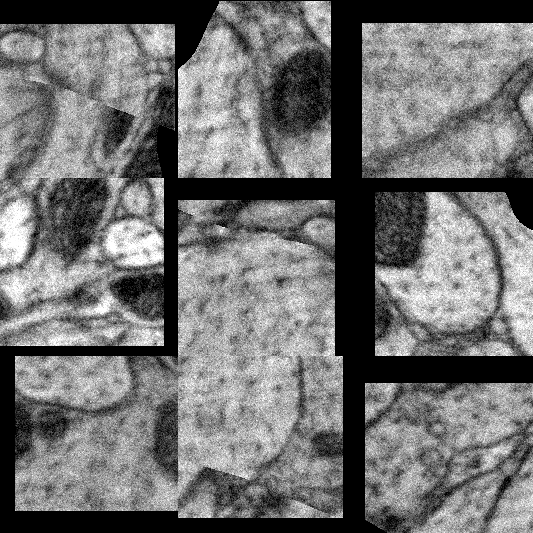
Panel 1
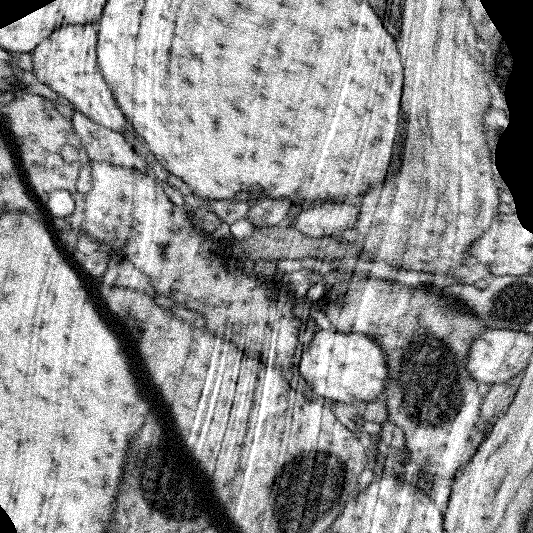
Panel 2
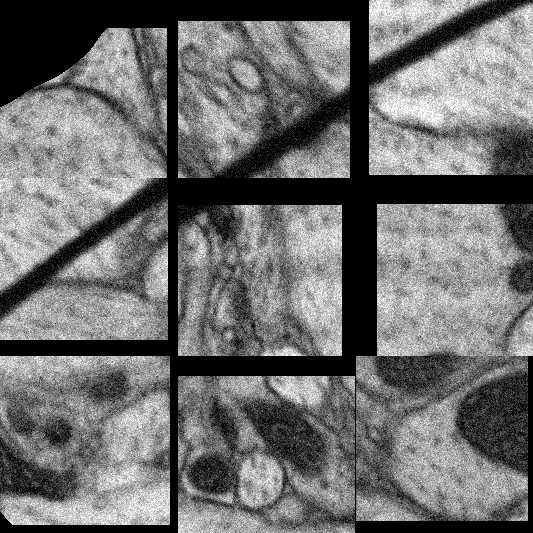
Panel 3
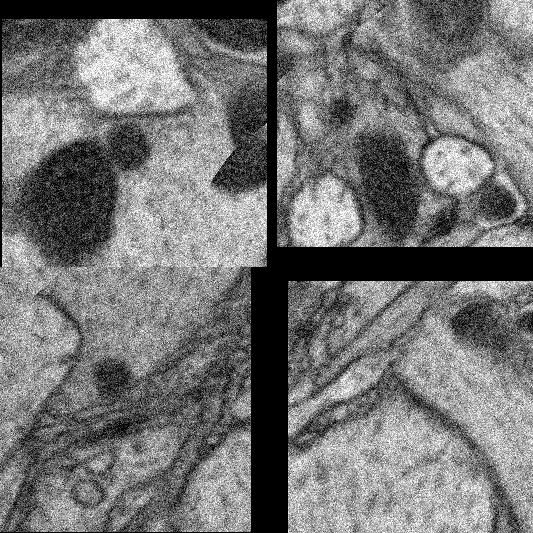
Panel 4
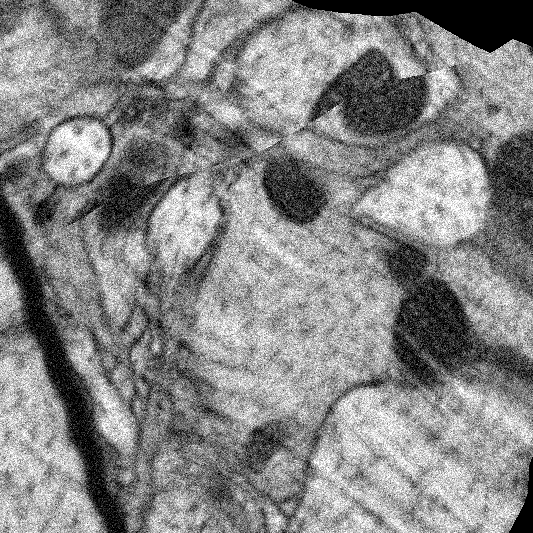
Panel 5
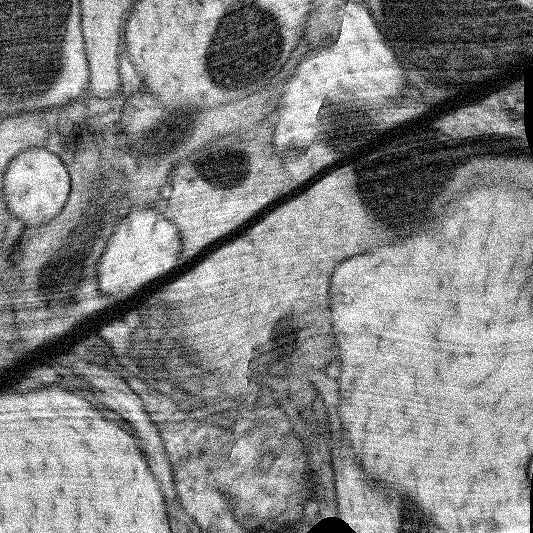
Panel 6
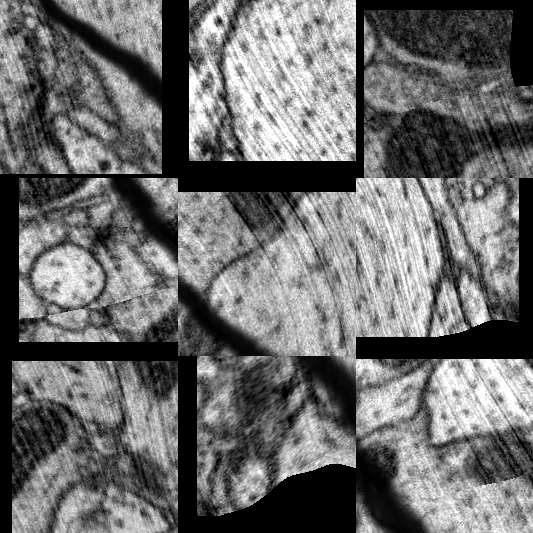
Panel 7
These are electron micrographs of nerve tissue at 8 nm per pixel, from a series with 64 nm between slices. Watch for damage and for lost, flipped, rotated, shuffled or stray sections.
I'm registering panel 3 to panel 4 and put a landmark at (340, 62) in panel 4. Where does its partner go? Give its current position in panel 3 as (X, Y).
(369, 456)

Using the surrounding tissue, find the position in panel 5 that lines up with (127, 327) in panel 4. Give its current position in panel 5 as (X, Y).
(299, 373)

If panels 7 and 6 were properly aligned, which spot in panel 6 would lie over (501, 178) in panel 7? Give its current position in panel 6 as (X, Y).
(259, 418)

